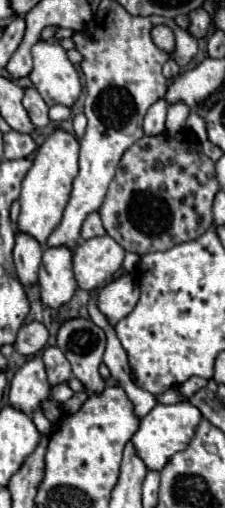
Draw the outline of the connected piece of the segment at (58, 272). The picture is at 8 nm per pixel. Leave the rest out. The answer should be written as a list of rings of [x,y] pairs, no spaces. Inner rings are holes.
[[[66,245],[46,247],[40,265],[40,295],[42,303],[58,309],[68,303],[76,291],[76,279],[72,273],[72,249]]]

